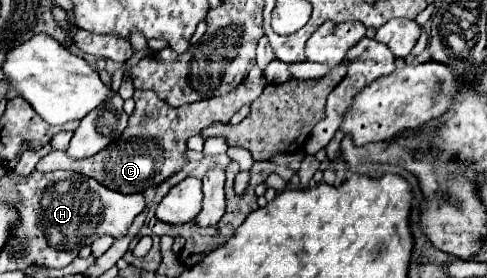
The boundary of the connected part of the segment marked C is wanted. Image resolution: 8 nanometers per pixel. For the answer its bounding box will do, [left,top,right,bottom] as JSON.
[36,65,268,195]

